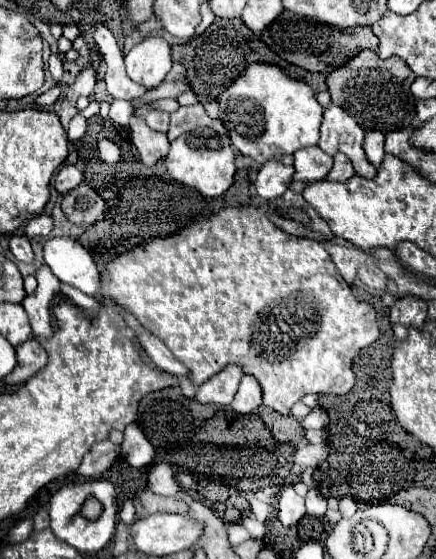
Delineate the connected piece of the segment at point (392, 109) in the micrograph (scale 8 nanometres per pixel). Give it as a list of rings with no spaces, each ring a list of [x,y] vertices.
[[[363,50],[345,66],[333,70],[327,76],[327,86],[333,104],[341,106],[349,116],[357,120],[363,130],[377,130],[387,134],[399,128],[413,126],[415,122],[415,98],[411,96],[411,84],[415,80],[413,70],[401,60],[387,64],[373,50]]]

